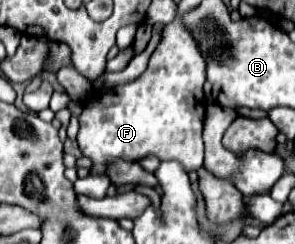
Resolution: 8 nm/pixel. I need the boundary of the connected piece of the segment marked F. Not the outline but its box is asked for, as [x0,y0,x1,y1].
[77,23,207,173]

